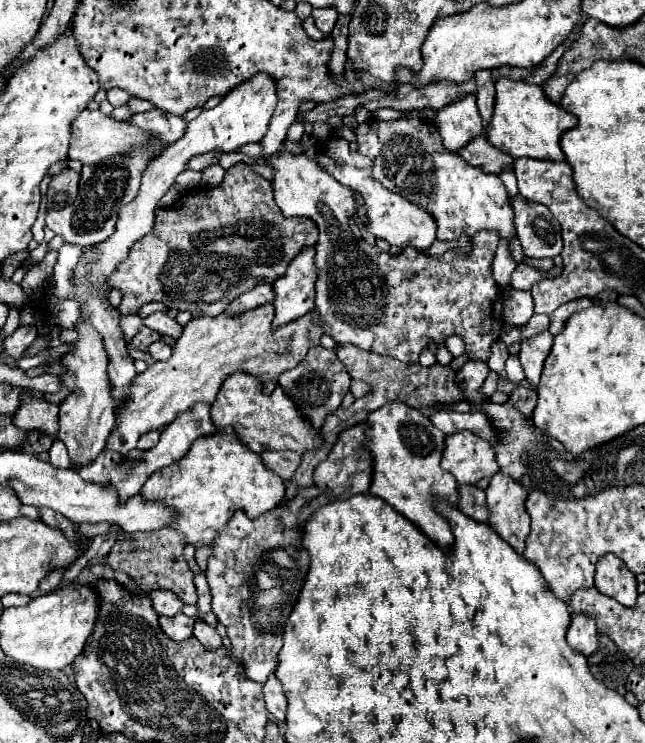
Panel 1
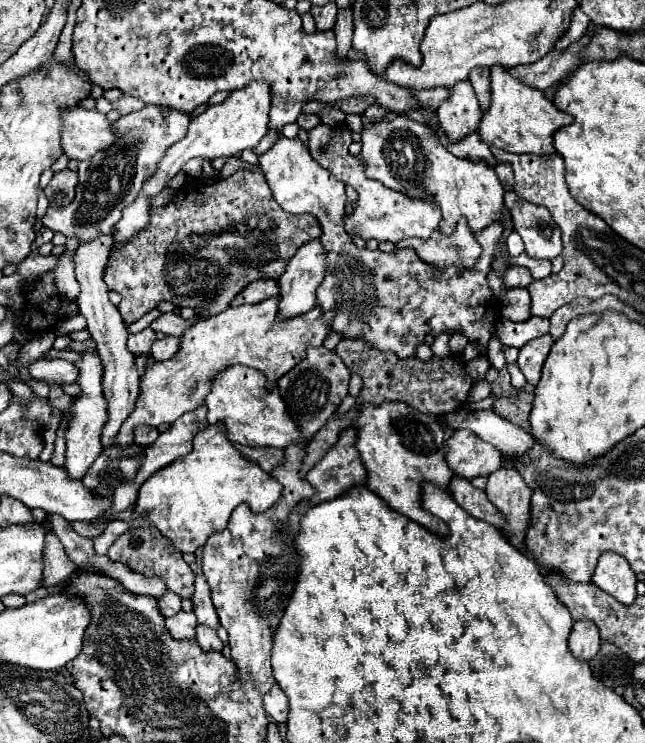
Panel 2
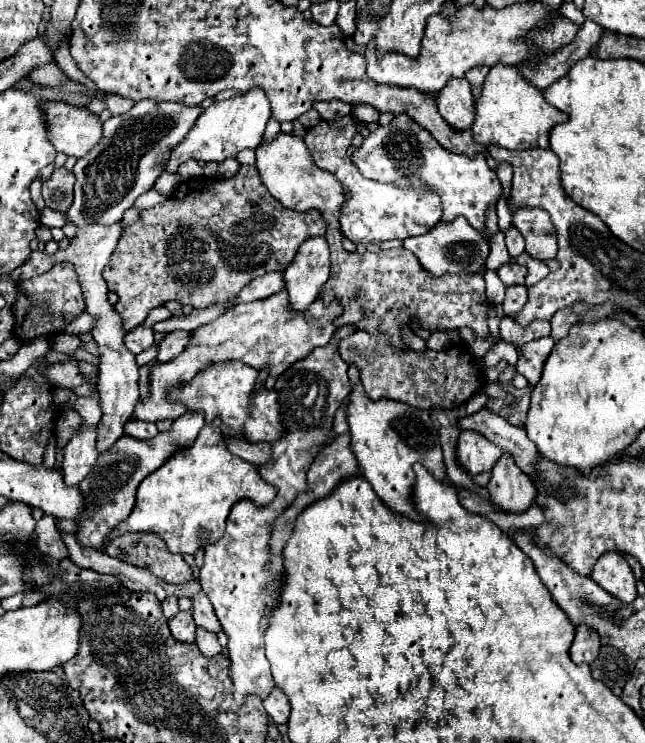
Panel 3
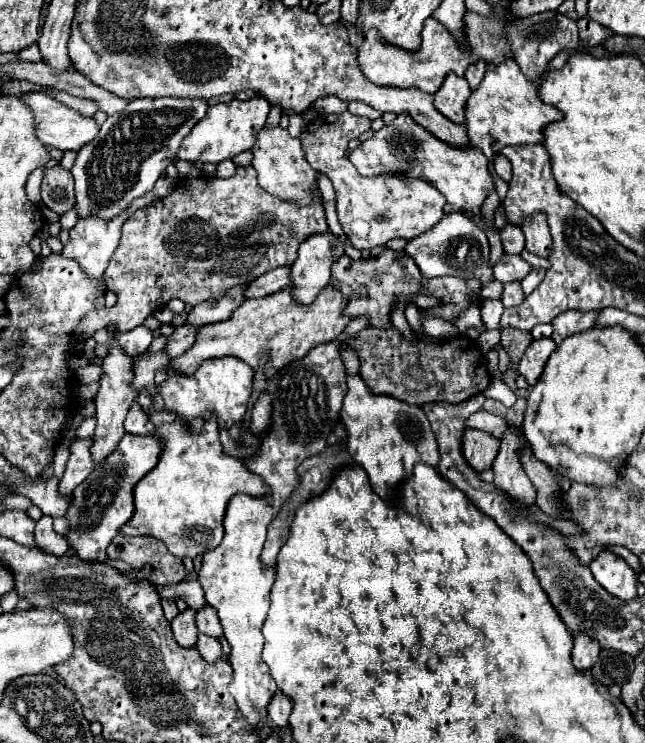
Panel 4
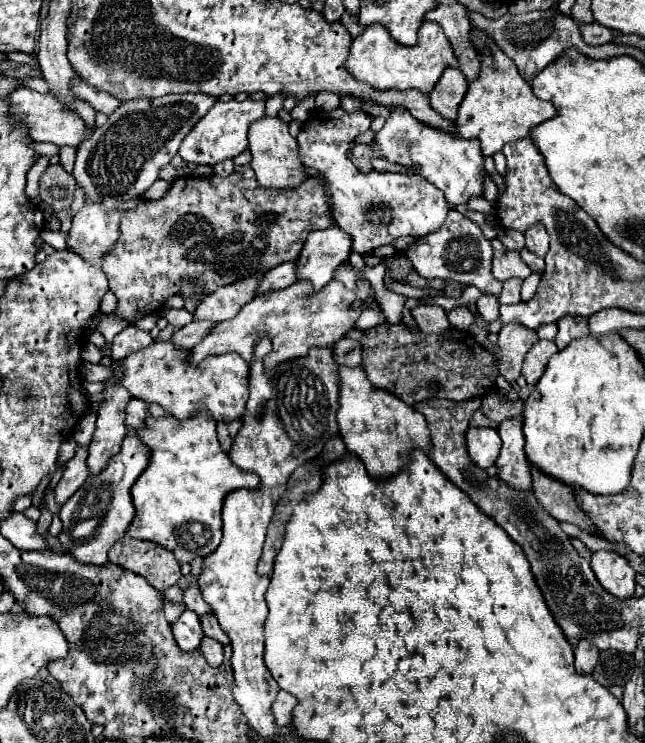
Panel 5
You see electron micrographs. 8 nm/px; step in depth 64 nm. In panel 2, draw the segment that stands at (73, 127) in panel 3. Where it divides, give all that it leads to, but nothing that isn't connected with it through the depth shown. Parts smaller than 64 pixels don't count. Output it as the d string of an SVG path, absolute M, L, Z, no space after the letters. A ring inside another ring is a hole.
M74 108L64 112L64 154L74 160L90 160L98 152L106 152L114 142L118 140L116 128L110 124L110 120L100 114L98 110L84 110L84 108Z

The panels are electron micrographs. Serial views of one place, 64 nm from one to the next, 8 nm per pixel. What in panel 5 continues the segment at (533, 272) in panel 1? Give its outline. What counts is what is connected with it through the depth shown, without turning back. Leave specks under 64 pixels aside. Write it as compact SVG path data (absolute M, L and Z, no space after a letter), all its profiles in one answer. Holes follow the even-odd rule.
M498 238L492 240L494 246L494 260L492 260L492 274L496 280L504 282L510 278L528 278L532 274L532 270L522 262L518 252L506 250Z

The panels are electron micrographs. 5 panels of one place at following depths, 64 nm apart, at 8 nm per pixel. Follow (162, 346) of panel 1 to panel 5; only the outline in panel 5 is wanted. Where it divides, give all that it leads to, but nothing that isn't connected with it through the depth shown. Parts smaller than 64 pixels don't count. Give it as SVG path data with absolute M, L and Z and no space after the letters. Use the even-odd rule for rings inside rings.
M190 322L190 324L186 324L184 328L180 328L180 330L176 330L174 334L172 334L172 342L174 342L174 346L176 348L182 348L182 350L190 350L192 346L196 346L204 336L206 336L206 332L212 328L214 324L212 322Z

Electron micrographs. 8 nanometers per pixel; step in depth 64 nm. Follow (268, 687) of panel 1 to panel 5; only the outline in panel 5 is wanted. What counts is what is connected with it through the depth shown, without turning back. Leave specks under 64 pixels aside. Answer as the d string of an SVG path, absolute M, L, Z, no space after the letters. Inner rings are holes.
M284 690L278 692L274 704L272 704L272 714L274 714L274 720L278 726L290 726L290 720L292 720L292 710L296 706L296 698Z

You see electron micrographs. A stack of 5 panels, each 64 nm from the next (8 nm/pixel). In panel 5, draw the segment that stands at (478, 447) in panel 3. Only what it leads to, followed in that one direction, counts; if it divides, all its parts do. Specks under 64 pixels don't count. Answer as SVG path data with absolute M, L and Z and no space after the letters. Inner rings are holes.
M468 428L466 430L466 448L472 462L480 468L490 468L496 462L500 452L500 436L492 428Z

